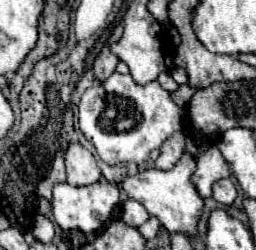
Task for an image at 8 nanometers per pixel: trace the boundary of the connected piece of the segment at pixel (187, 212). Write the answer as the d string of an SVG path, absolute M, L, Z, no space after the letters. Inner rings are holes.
M183 154L181 160L171 170L159 170L159 168L141 168L137 174L125 174L119 182L121 194L127 200L137 200L145 206L149 214L161 220L167 232L181 232L181 234L195 234L197 220L201 216L203 198L197 194L195 186L191 184L191 174L195 172L195 158L191 154Z

